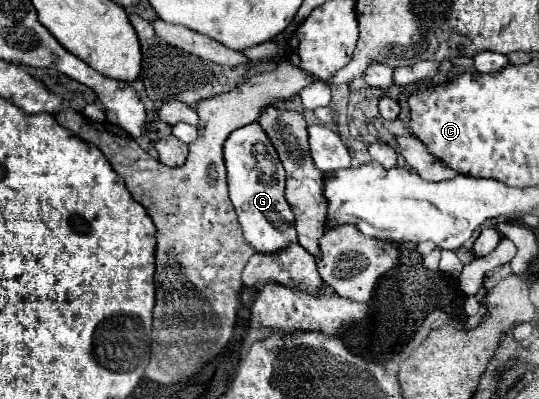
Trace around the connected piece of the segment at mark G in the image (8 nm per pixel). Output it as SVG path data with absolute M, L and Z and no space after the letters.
M257 122L235 130L225 140L225 166L229 196L235 206L245 240L253 244L261 254L271 254L281 250L289 242L297 242L293 212L283 198L285 170L269 136Z

